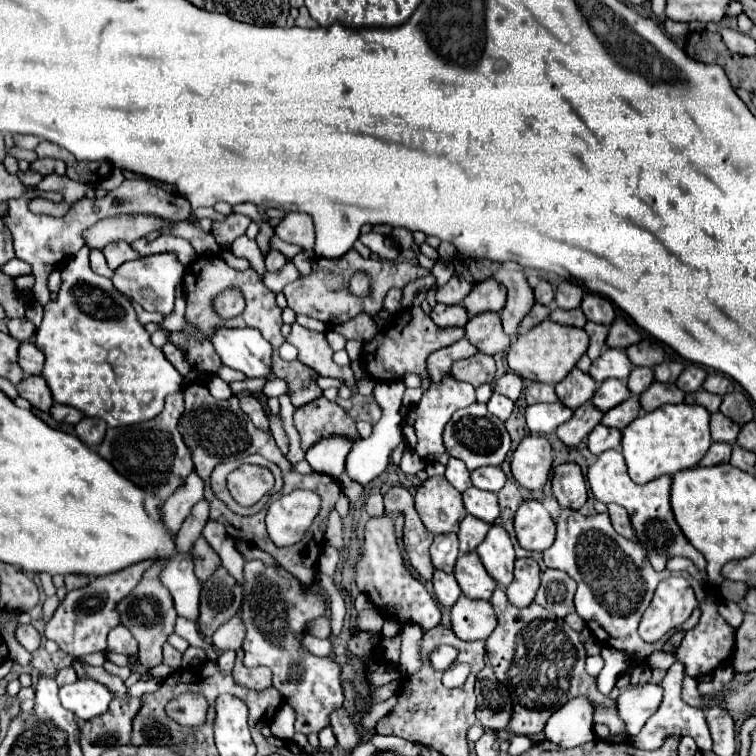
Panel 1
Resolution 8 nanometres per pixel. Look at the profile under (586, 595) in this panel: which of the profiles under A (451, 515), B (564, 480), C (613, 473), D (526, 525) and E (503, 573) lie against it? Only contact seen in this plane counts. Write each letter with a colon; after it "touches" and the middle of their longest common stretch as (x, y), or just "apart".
A: apart
B: touches (570, 508)
C: touches (640, 545)
D: touches (553, 541)
E: apart

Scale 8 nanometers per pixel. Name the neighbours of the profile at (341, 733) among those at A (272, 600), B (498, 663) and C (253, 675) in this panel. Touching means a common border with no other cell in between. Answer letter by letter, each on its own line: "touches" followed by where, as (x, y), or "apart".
A: touches (332, 712)
B: apart
C: apart

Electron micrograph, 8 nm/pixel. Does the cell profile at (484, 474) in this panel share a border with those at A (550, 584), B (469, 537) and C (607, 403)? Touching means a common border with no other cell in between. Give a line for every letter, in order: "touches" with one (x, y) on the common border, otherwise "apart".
A: apart
B: apart
C: apart

